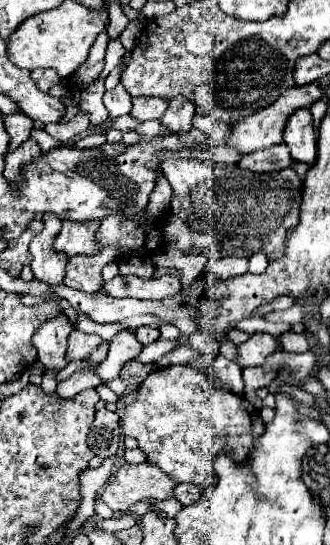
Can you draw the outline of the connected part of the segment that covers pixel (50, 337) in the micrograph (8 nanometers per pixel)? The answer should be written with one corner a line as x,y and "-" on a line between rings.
63,311
37,327
37,333
33,335
33,345
37,347
37,359
47,369
61,369
67,365
65,353
69,333
73,329
75,329
73,323

